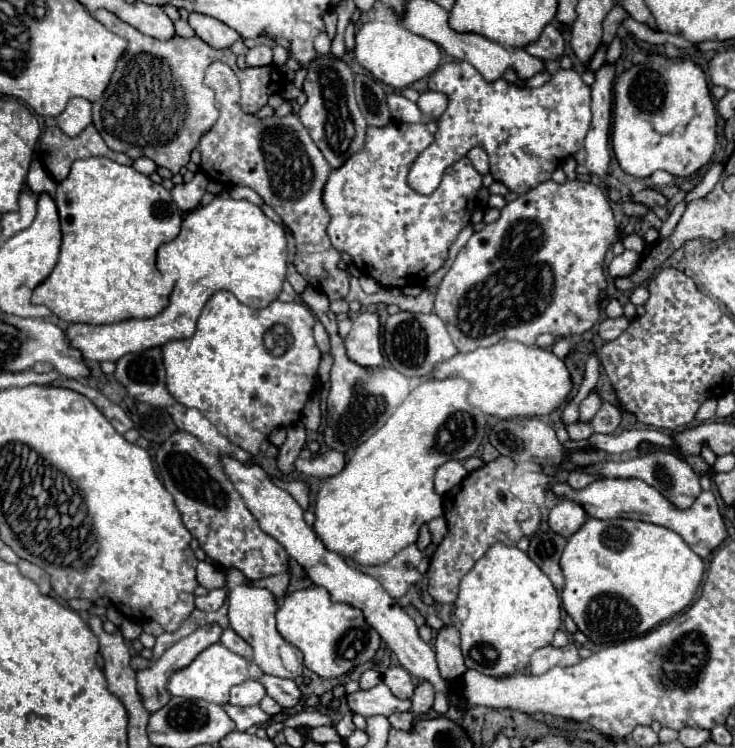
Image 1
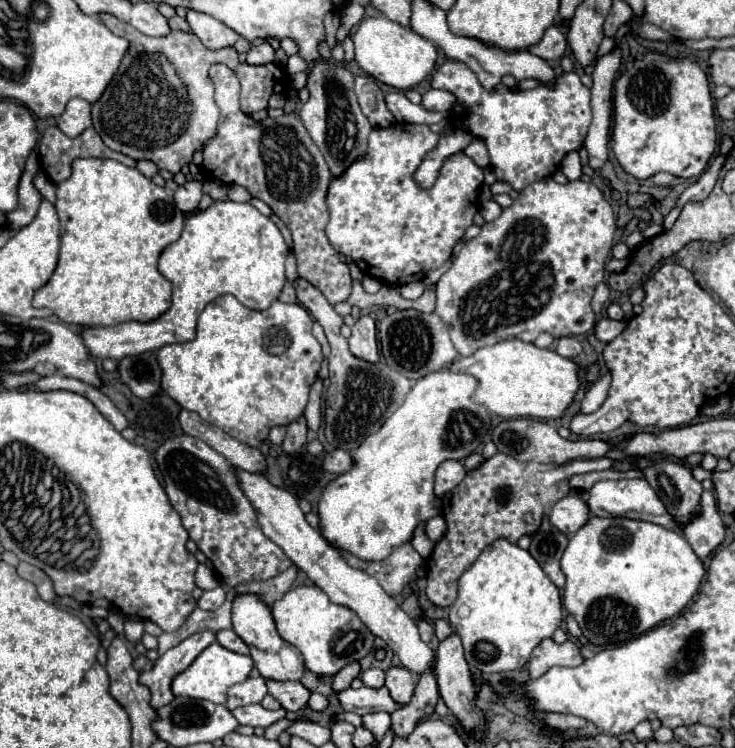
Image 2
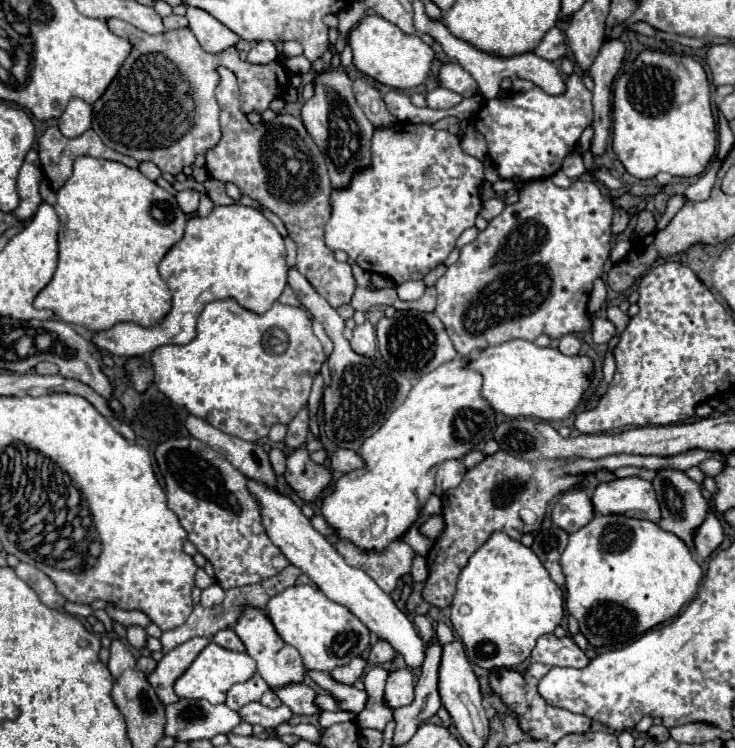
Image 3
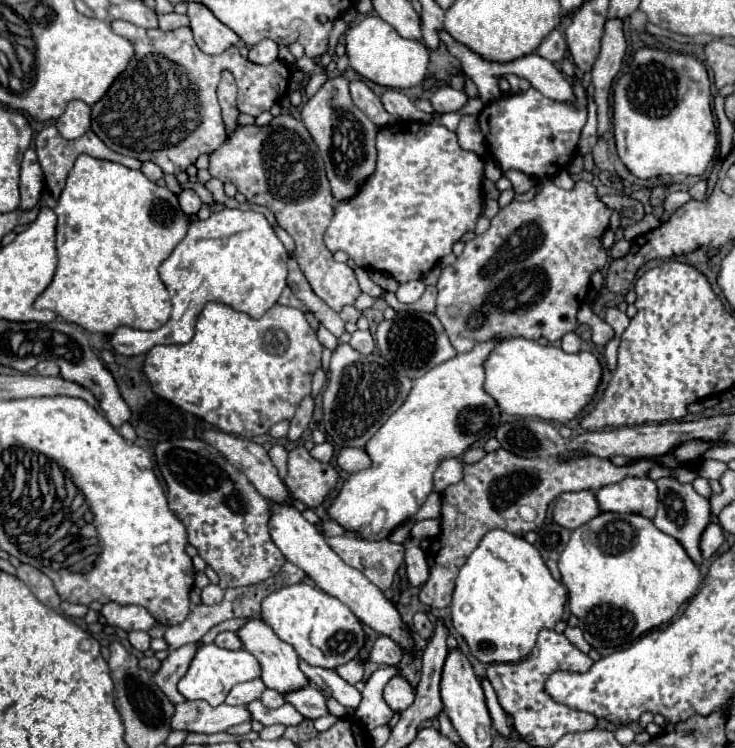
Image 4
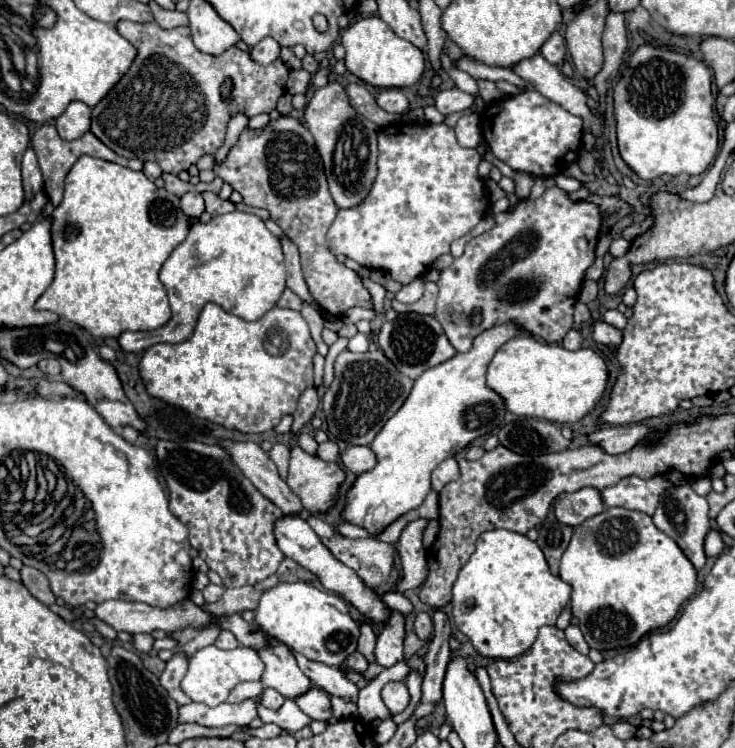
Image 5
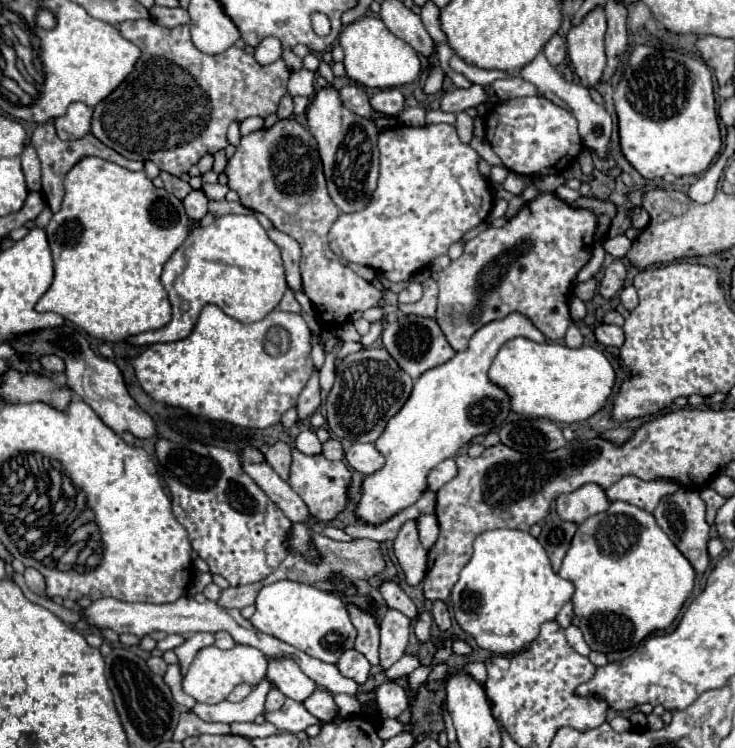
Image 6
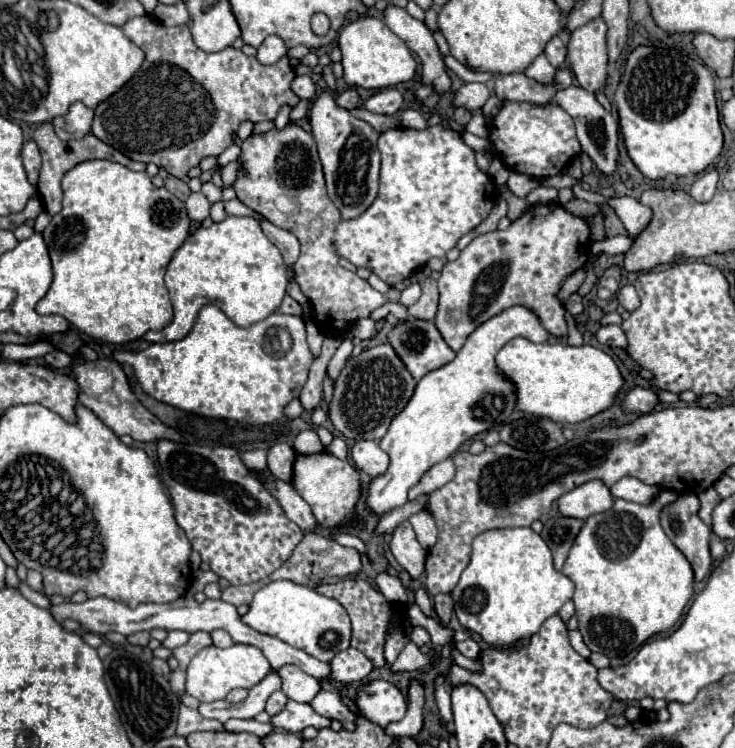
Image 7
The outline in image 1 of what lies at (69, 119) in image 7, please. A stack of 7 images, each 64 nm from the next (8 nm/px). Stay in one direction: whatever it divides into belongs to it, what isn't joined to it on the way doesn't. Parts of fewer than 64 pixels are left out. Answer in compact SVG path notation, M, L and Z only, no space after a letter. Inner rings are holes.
M72 98L56 120L68 136L78 136L88 124L92 124L92 104L86 98Z

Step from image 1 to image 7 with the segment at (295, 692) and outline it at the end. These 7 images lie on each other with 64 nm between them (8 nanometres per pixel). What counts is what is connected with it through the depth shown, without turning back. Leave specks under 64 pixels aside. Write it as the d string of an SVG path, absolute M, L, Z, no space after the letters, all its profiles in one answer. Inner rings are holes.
M320 690L320 692L314 696L314 700L310 702L310 706L312 706L314 712L318 712L320 716L324 716L324 718L328 718L328 720L340 720L348 730L354 730L356 714L350 712L348 706L342 704L338 692Z

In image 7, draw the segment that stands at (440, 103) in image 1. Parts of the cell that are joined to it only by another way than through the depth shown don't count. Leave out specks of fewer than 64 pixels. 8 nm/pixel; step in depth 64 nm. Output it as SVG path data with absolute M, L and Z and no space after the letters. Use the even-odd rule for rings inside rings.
M464 84L452 100L454 108L466 108L466 110L478 110L484 106L484 102L488 100L490 92L486 88L486 84Z

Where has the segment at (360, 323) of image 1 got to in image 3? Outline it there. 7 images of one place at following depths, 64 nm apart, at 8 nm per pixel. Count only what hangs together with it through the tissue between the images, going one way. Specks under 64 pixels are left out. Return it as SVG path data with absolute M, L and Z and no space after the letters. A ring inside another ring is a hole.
M368 320L362 326L354 328L354 336L350 340L350 346L356 354L368 356L368 358L372 358L376 354L376 332Z

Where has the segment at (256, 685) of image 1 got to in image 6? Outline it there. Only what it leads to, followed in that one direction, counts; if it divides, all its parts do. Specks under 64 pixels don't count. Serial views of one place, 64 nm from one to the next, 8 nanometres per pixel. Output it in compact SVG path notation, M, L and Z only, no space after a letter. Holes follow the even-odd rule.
M238 684L226 700L228 700L228 702L240 702L240 700L244 700L244 698L252 692L252 688L254 688L254 686L250 686L250 684Z

